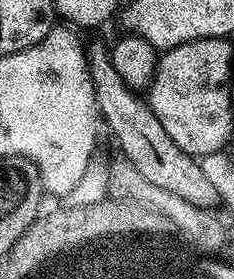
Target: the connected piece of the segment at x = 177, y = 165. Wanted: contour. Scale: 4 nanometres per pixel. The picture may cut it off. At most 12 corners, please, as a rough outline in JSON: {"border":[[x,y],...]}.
{"border":[[109,42],[84,54],[99,116],[127,164],[194,205],[218,198],[118,75]]}

